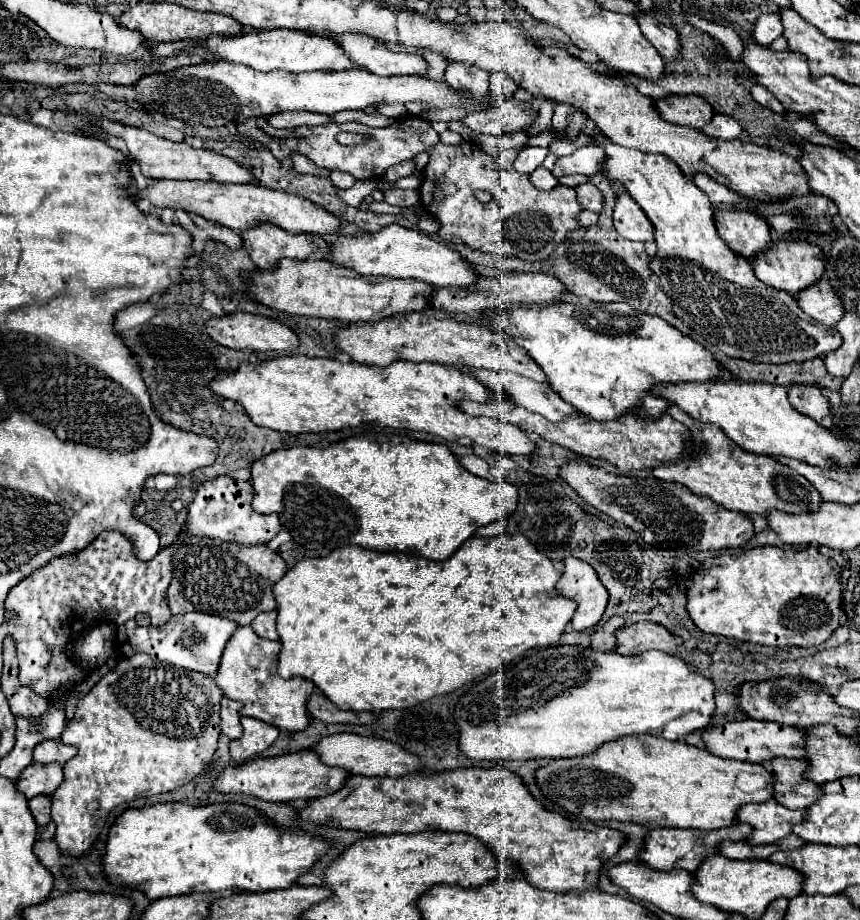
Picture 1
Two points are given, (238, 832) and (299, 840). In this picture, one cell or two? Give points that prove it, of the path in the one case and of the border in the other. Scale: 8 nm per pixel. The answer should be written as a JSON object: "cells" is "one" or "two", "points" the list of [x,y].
{"cells":"one","points":[[265,858],[299,854]]}

